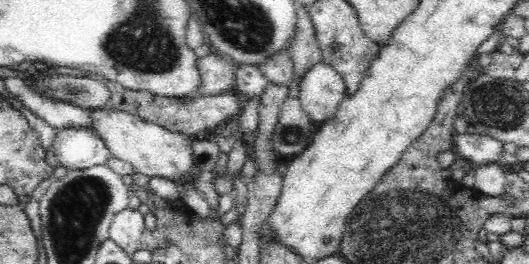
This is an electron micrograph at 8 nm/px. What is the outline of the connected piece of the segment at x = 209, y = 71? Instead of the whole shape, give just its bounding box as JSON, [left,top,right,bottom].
[197,50,236,96]

